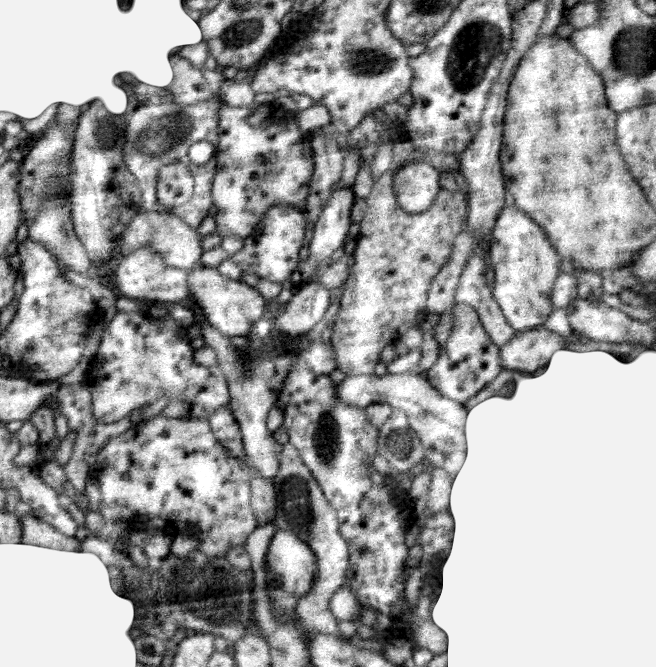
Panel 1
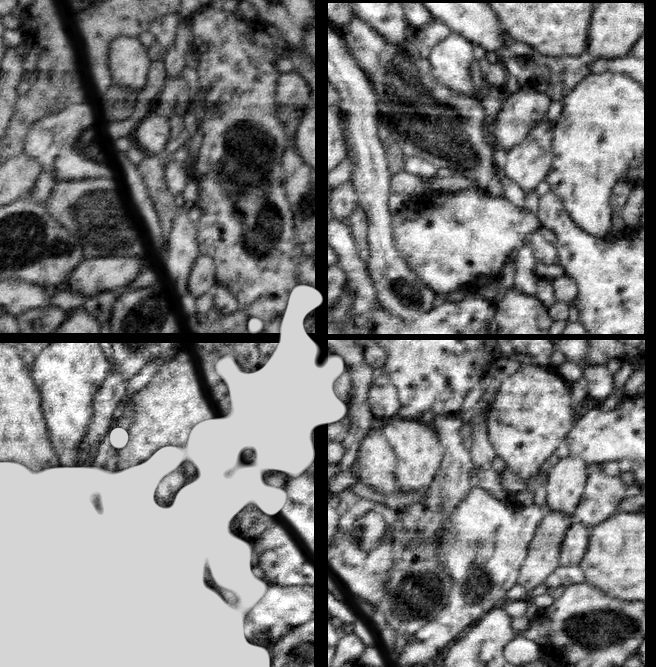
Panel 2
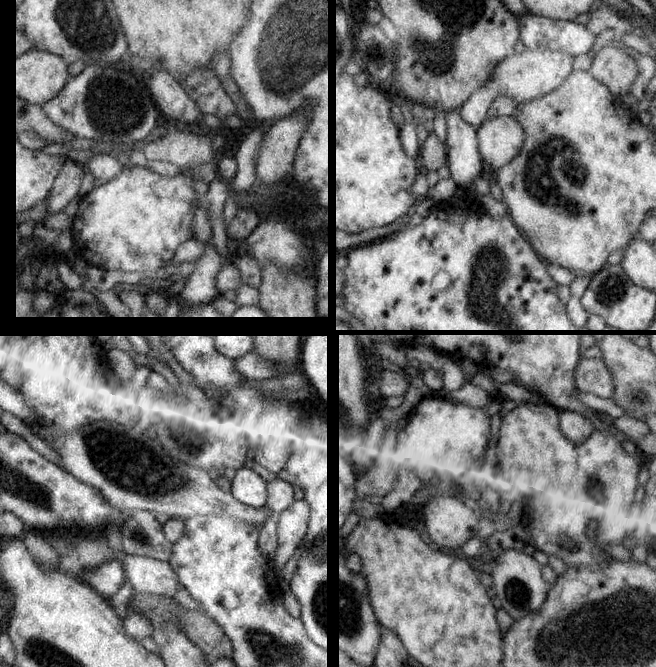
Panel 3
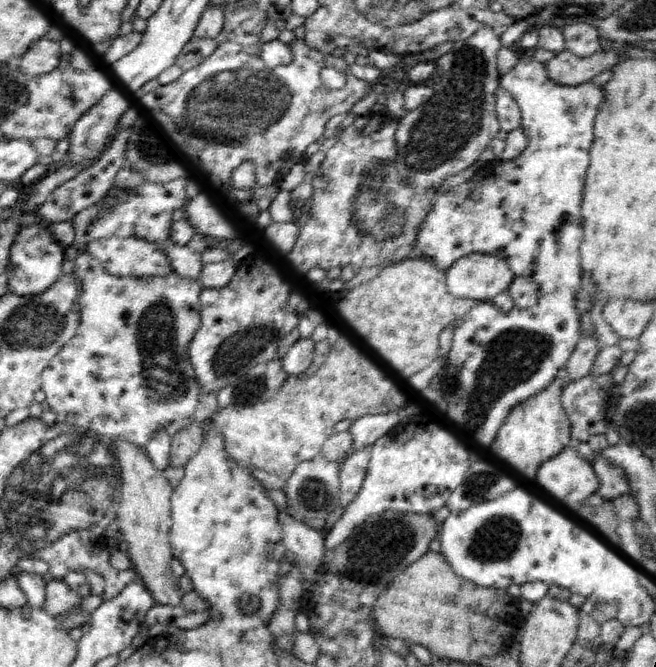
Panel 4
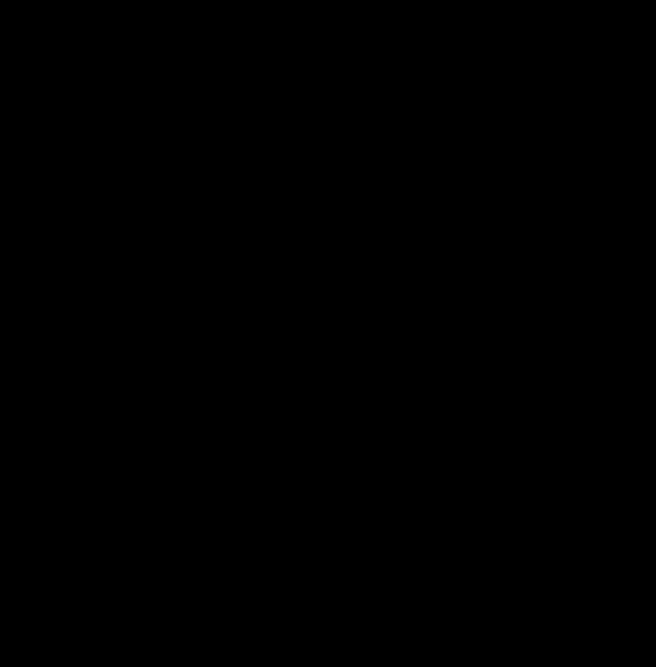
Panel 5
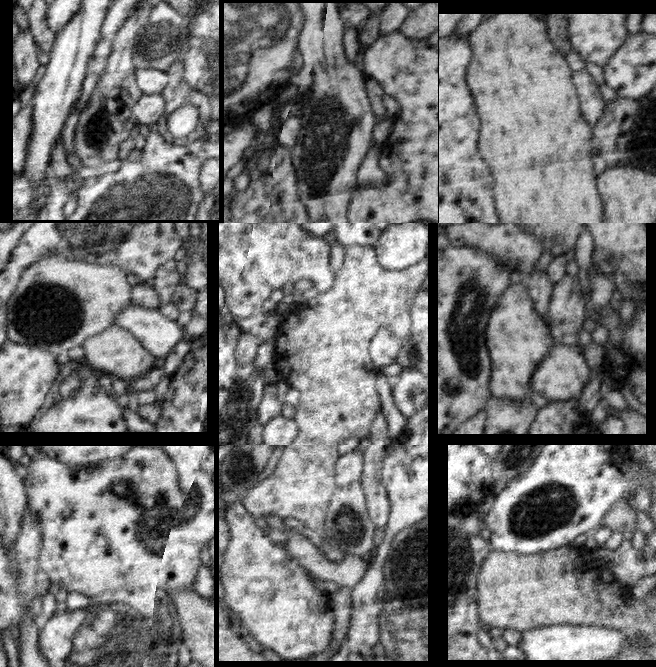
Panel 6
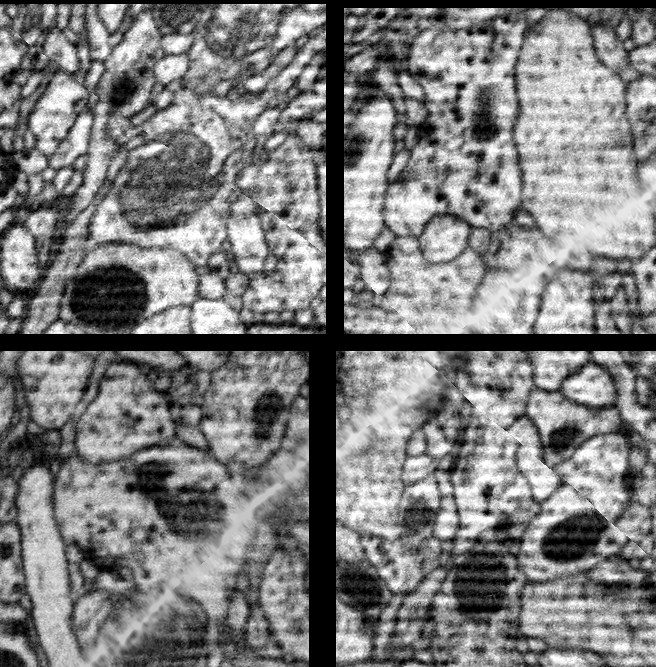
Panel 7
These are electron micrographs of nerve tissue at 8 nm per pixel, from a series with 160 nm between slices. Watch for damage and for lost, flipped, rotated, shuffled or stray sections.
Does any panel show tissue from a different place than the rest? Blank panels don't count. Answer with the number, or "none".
3

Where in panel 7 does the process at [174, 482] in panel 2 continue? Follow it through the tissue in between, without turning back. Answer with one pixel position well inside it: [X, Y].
[444, 239]

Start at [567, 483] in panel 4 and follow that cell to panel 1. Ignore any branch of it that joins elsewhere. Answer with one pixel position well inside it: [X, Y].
[531, 349]

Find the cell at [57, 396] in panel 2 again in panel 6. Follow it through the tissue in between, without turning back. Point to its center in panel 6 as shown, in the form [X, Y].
[517, 340]

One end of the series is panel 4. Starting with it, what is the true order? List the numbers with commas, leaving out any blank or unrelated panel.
4, 6, 7, 1, 2

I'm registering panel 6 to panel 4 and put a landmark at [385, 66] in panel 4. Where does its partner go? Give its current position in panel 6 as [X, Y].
[244, 130]

